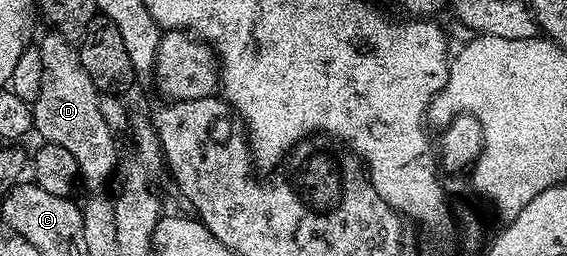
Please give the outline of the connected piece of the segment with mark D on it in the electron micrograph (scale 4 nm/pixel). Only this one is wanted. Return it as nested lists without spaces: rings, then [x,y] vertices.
[[[49,34],[37,44],[40,61],[44,65],[44,81],[40,81],[40,97],[36,97],[32,105],[34,131],[42,134],[41,138],[45,142],[64,145],[64,149],[68,149],[68,153],[76,157],[84,183],[94,187],[90,189],[102,189],[106,178],[113,171],[115,174],[119,159],[118,151],[114,148],[115,136],[100,113],[98,86],[92,81],[92,77],[88,77],[88,69],[84,69],[80,61],[77,46],[60,34]]]

